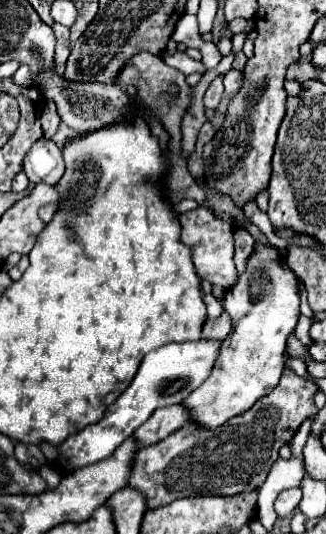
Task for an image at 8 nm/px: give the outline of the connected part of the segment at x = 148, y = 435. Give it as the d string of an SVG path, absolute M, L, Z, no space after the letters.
M183 405L155 409L155 413L139 429L135 429L133 437L139 447L147 447L157 441L163 441L165 437L181 429L187 421L189 421L189 411Z

